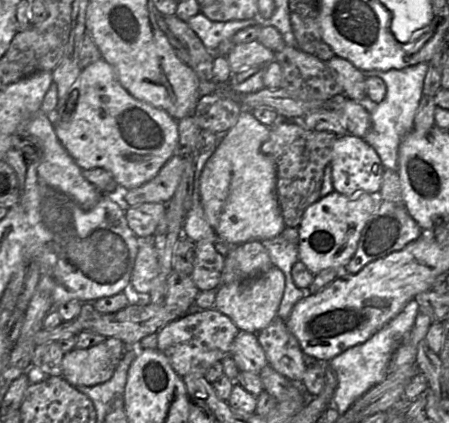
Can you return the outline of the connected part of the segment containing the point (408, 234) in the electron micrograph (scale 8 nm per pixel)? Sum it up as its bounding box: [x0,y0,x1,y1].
[343,199,423,274]

